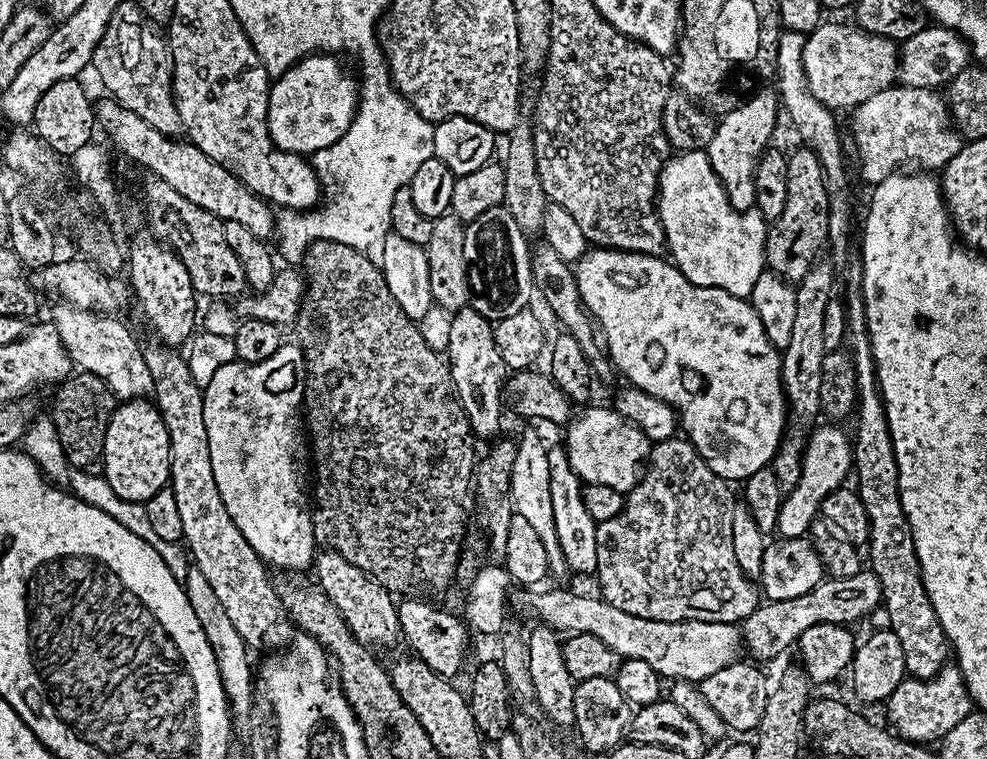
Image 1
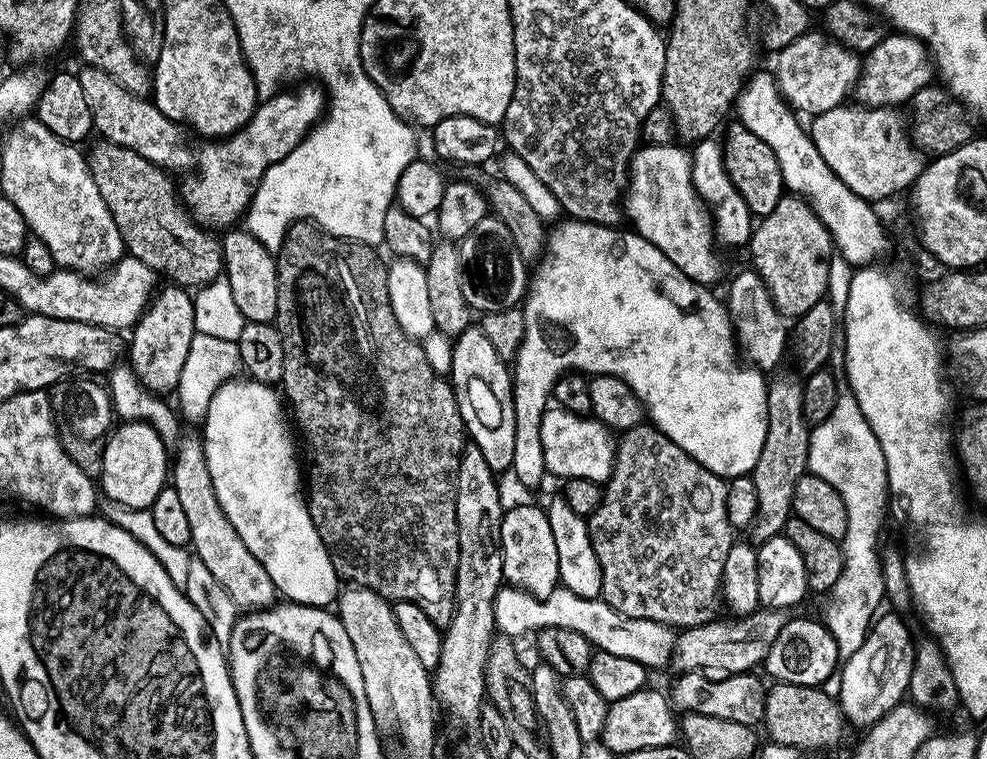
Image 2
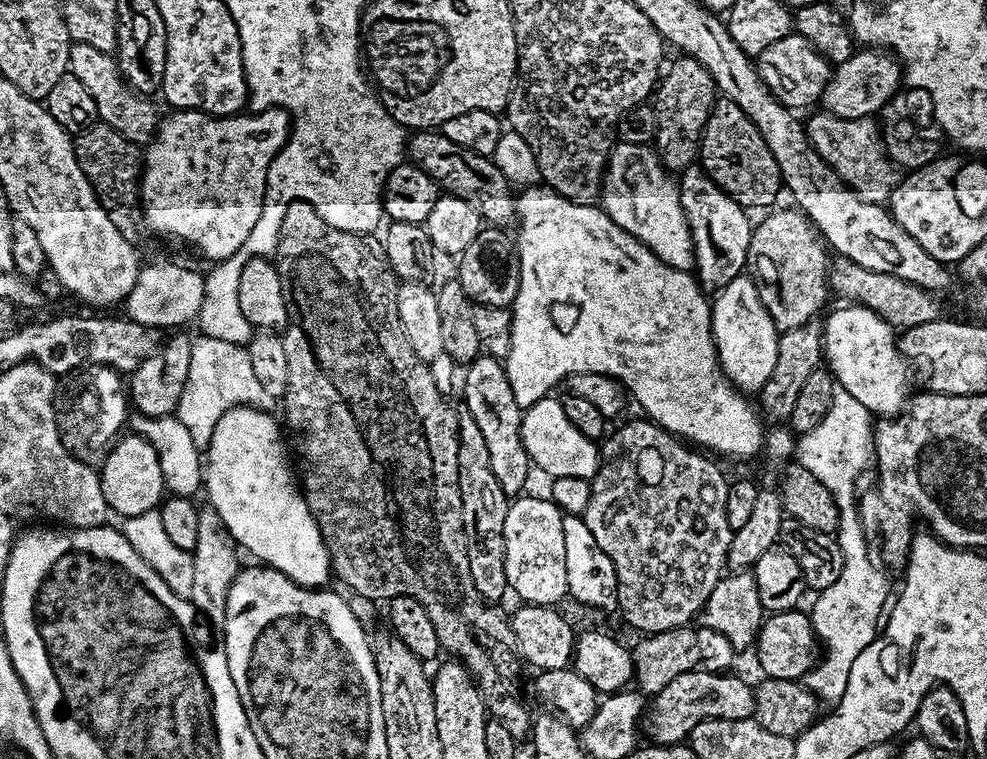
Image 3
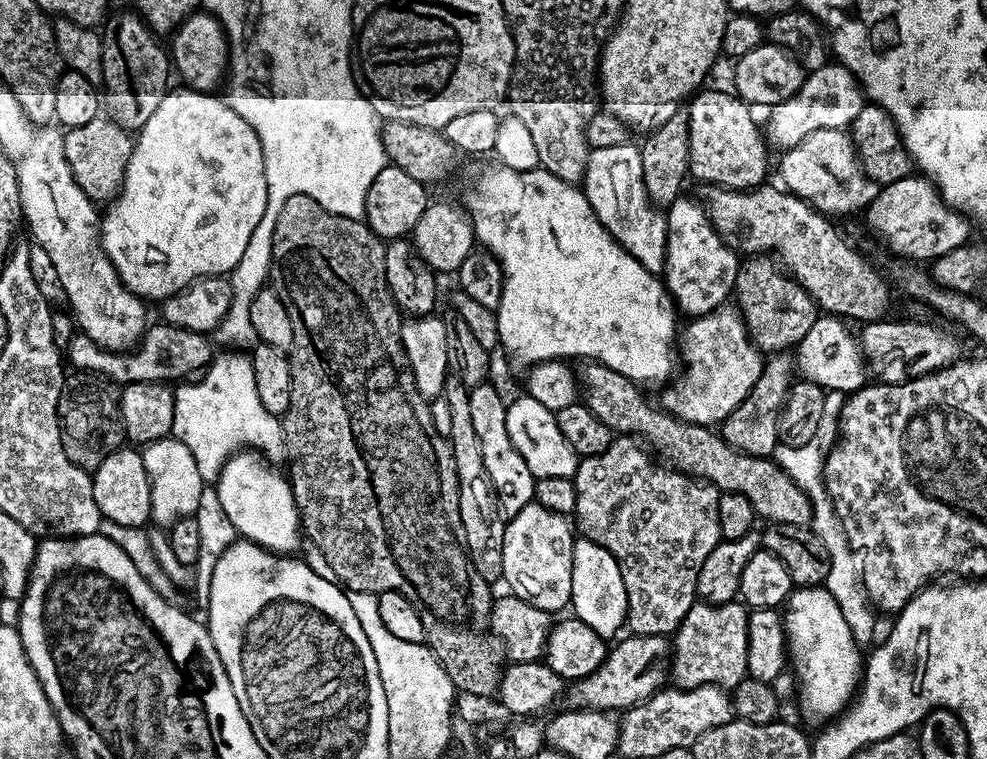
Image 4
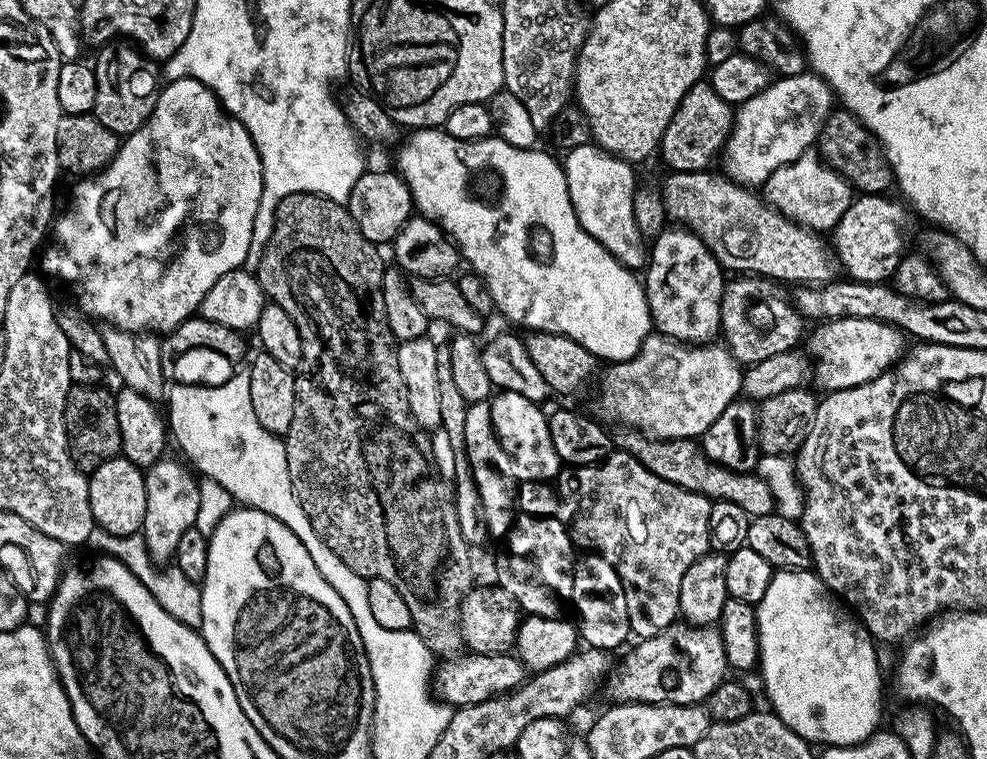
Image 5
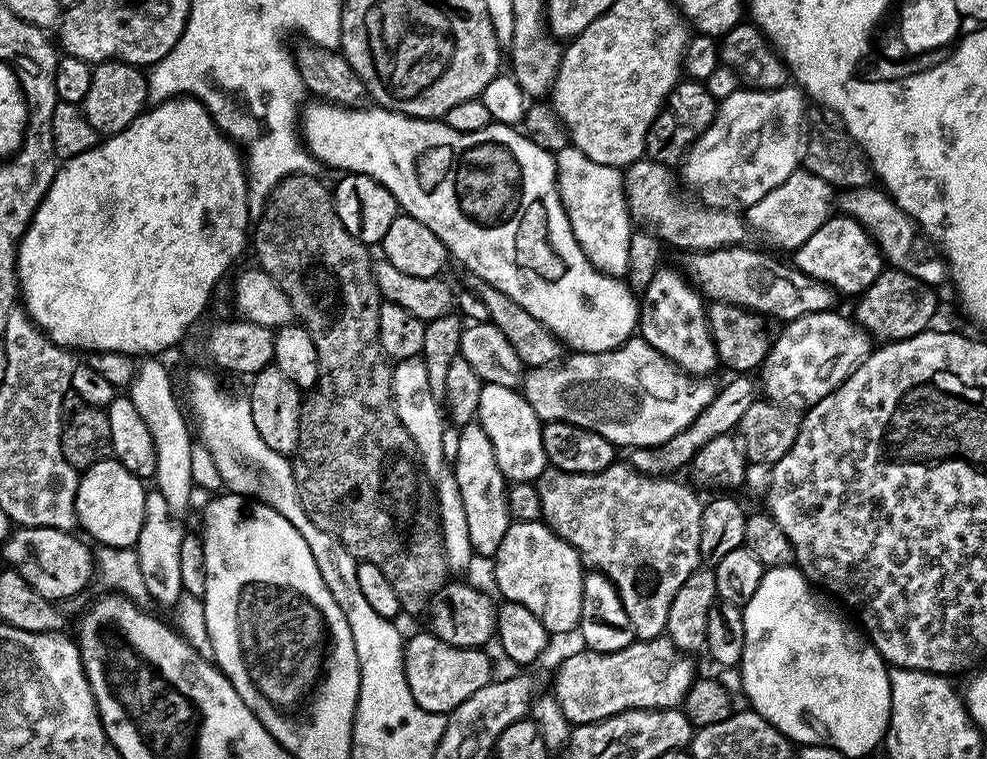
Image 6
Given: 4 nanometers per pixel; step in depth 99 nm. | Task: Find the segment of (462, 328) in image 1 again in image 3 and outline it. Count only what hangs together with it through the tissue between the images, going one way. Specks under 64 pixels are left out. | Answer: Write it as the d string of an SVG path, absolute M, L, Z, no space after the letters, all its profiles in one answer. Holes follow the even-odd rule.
M481 354L467 365L465 372L468 373L464 376L463 407L474 418L474 422L478 422L482 438L486 438L486 450L490 450L490 470L494 470L494 478L498 478L498 486L502 486L505 496L519 497L525 491L530 461L520 437L522 409L518 402L514 402L514 390L510 390L504 365L493 356Z

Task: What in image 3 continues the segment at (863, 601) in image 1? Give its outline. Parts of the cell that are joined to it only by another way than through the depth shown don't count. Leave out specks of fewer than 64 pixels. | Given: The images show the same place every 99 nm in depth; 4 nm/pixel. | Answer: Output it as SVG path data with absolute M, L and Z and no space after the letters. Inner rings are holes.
M685 626L683 628L671 628L665 632L654 632L645 635L637 642L636 648L631 649L632 671L634 684L641 693L655 694L670 686L678 674L686 674L695 671L702 665L712 672L725 671L730 664L734 649L724 635L718 634L703 626Z

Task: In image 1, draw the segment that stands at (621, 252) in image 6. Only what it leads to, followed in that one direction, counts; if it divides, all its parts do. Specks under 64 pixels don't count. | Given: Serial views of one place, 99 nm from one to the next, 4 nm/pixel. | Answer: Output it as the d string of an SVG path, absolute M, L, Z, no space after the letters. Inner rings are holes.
M707 151L680 152L673 160L663 161L658 172L658 208L659 204L658 223L664 228L666 252L681 274L694 286L721 288L735 296L751 297L754 282L766 270L764 243L768 237L768 224L761 212L738 212L730 206L724 185L708 161Z

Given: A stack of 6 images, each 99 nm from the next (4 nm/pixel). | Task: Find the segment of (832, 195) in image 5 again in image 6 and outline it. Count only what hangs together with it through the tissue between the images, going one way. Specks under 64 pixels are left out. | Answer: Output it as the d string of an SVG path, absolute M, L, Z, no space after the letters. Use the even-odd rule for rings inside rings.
M803 170L790 174L777 188L770 190L758 202L746 210L746 224L749 229L761 232L780 248L795 250L818 230L834 212L834 189L822 178Z

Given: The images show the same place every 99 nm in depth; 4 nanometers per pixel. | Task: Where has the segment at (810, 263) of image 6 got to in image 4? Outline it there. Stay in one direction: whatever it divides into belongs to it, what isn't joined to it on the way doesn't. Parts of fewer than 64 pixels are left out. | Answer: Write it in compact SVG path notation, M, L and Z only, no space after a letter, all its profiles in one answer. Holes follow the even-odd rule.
M913 174L902 178L898 182L890 182L883 185L877 191L876 197L868 203L866 209L868 215L868 228L880 240L888 243L888 248L896 256L905 256L908 262L931 262L942 254L950 254L950 250L961 248L969 243L968 228L970 224L961 213L952 211L944 199L937 192L935 184L920 174Z

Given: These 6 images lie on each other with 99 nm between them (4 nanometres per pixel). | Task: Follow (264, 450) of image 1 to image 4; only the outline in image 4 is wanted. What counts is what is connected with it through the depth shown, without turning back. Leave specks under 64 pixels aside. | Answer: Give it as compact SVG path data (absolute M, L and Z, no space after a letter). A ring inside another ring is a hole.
M241 450L229 456L214 487L225 518L243 539L277 554L292 554L302 541L300 509L296 506L291 483L271 467L275 468L261 453Z

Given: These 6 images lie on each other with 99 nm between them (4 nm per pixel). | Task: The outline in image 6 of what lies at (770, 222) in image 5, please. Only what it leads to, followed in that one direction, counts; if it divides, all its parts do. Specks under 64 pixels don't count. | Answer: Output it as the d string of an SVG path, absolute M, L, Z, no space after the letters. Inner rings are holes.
M647 158L642 160L635 160L633 164L629 164L626 171L623 173L624 178L624 193L626 194L626 198L628 199L628 211L632 213L632 219L635 221L637 225L641 229L647 230L652 233L653 236L656 237L657 240L663 242L665 245L673 244L676 248L684 248L683 250L687 250L688 252L713 252L716 248L730 248L733 246L740 246L745 243L744 240L744 232L746 233L746 224L743 219L740 220L735 211L732 210L721 210L719 208L710 208L706 204L700 203L697 199L694 199L692 197L692 200L688 196L683 196L682 193L679 192L678 189L676 189L676 180L678 184L678 176L676 173L676 176L671 167L667 164L659 164L657 160L649 160Z

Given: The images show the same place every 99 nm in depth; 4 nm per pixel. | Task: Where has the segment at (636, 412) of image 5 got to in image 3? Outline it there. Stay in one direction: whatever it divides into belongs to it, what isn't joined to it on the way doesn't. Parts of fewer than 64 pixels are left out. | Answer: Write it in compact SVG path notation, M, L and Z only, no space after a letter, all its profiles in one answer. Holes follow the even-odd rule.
M747 274L734 278L715 293L712 306L712 341L716 344L719 371L732 387L744 394L759 393L778 362L780 332L770 318L762 298ZM716 296L716 300L715 300Z

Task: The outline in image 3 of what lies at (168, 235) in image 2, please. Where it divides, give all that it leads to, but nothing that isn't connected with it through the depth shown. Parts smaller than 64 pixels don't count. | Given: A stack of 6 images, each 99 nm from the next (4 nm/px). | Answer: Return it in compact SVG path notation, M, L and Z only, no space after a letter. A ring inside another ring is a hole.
M99 122L75 133L74 143L78 166L82 166L82 174L86 174L90 186L96 191L96 201L100 203L102 210L106 210L110 222L114 222L114 226L118 226L120 232L129 238L135 237L142 175L141 149L126 138L122 138L118 130Z

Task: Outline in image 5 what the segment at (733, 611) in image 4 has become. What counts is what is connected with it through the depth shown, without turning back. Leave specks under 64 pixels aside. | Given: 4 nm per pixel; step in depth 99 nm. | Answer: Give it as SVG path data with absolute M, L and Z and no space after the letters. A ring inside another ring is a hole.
M677 622L669 626L666 630L662 630L658 634L641 639L640 644L620 665L611 669L610 675L606 680L606 688L608 684L608 696L609 701L618 704L698 704L703 705L707 701L708 697L716 691L718 685L723 684L726 677L730 672L730 665L728 662L728 651L724 645L724 634L720 631L719 627L709 626L707 628L697 628L694 624L686 624L683 622Z

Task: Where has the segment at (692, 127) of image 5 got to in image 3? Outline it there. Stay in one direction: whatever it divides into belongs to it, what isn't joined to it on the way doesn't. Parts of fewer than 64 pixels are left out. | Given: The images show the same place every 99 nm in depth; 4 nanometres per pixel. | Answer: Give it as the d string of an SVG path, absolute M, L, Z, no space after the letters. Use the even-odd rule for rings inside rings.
M717 99L711 108L701 134L698 164L713 183L729 196L735 196L745 210L771 209L777 203L776 195L782 192L778 162L774 162L774 154L770 154L770 146L766 146L758 126L750 122L733 100Z

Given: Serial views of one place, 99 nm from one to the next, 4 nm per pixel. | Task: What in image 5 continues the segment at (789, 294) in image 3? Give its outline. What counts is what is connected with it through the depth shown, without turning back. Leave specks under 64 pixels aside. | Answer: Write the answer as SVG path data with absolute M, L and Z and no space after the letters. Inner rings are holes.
M740 274L725 283L720 307L720 330L723 343L740 365L751 366L797 347L806 320L795 303L784 297L783 290L777 281L755 274Z

